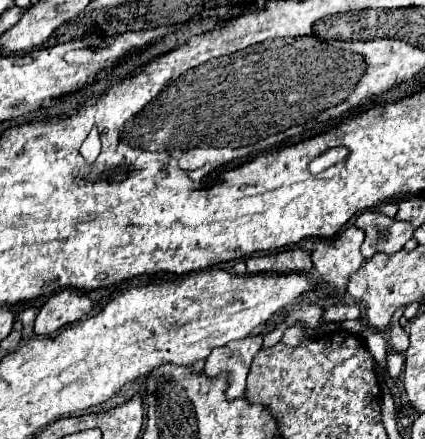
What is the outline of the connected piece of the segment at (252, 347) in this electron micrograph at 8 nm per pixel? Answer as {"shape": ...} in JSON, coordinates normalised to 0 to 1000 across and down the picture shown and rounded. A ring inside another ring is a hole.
{"shape":[[[591,761],[572,774],[553,774],[520,793],[506,793],[496,811],[482,820],[482,852],[511,856],[534,847],[539,852],[539,884],[534,907],[562,907],[576,893],[576,861],[586,852],[586,834],[595,811],[609,802],[619,784],[614,761]]]}

